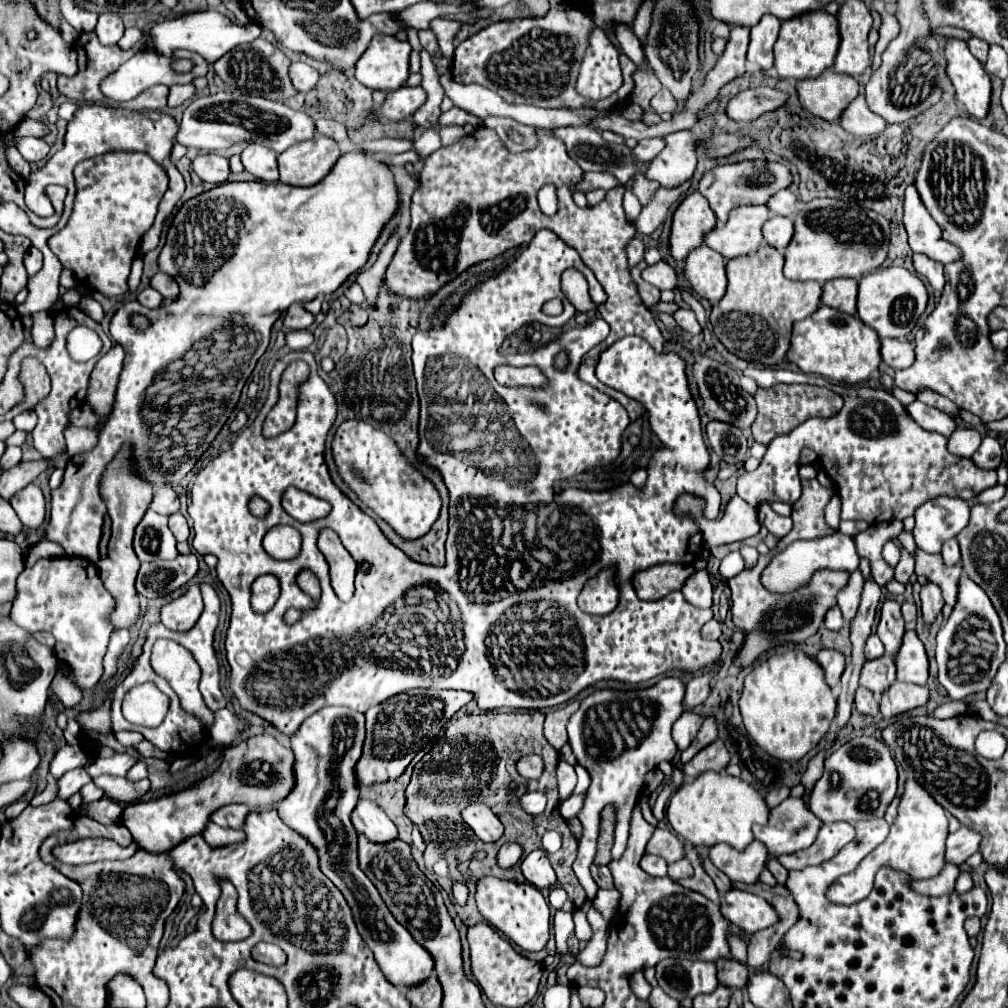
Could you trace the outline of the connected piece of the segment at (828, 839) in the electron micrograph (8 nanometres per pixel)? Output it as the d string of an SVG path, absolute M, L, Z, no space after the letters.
M824 823L816 837L816 843L804 851L792 855L780 855L778 861L788 869L804 869L806 865L820 865L834 857L846 843L854 839L854 827L850 823Z

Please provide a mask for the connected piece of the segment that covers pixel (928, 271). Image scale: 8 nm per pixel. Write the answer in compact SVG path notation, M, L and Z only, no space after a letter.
M914 255L914 269L916 269L918 275L928 279L928 283L932 285L934 291L944 289L946 279L944 279L944 273L942 273L942 263L936 263L926 255Z

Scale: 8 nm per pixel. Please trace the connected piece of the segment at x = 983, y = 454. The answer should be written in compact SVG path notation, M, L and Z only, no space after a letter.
M984 437L982 445L978 447L976 455L972 455L972 461L980 469L996 469L1002 463L1002 447L996 437Z

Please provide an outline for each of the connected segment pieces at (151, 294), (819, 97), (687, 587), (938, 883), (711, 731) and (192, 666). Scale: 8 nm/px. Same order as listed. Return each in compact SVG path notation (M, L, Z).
M146 287L144 291L140 291L136 299L138 299L138 303L144 305L144 307L146 307L146 305L158 305L158 307L162 305L162 295L160 295L156 289L152 289L152 287Z
M828 69L816 79L800 79L796 91L806 111L826 121L838 121L846 105L858 95L858 81L852 75L840 75Z
M696 571L682 587L682 595L690 605L700 609L712 607L712 583L706 571Z
M946 861L946 865L944 865L944 869L940 871L940 875L936 875L936 877L932 877L932 879L926 879L926 881L914 881L914 883L912 883L912 889L914 889L914 891L920 891L920 893L926 893L926 895L950 893L950 891L954 891L954 883L956 883L958 873L960 873L958 865Z
M706 717L704 719L704 723L702 723L702 729L698 731L698 735L696 735L696 739L692 741L692 745L682 753L682 763L686 763L686 761L690 761L700 749L704 749L706 745L710 745L712 741L716 741L716 737L718 737L718 727L716 727L716 719L712 719L712 717Z
M158 639L158 641L154 643L154 647L152 647L150 665L152 665L152 669L154 669L156 675L164 677L164 679L170 683L170 687L176 691L180 699L180 705L186 713L190 713L190 715L194 715L196 719L200 719L202 727L210 731L210 727L214 725L214 713L208 711L208 707L204 707L203 697L198 688L200 667L198 667L196 659L192 657L192 653L190 653L188 649L184 649L182 645L174 643L174 641Z

